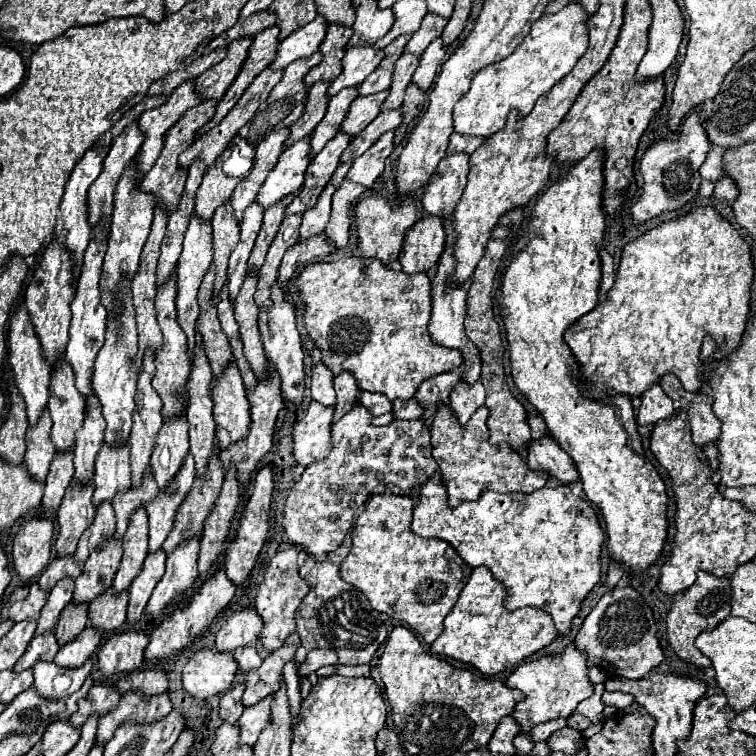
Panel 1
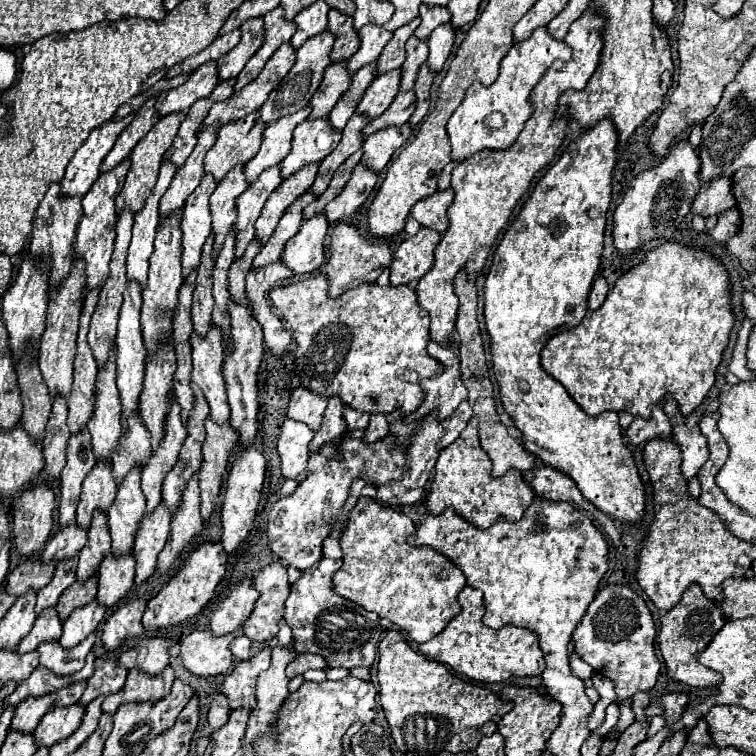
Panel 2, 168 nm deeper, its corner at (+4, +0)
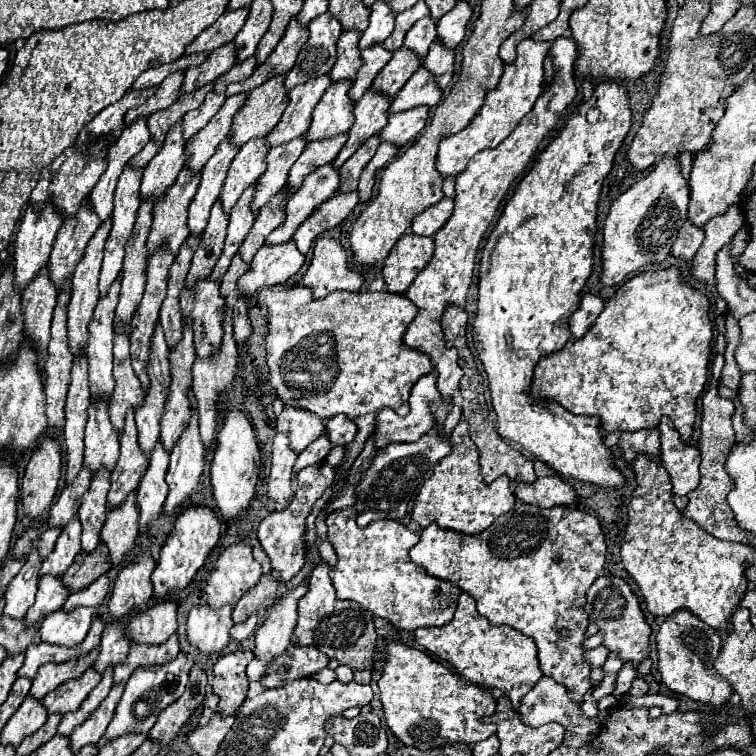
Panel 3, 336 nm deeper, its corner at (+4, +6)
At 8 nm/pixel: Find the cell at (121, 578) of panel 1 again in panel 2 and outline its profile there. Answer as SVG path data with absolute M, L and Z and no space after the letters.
M133 467L127 473L127 479L119 485L113 505L107 509L115 555L125 555L133 549L135 531L145 513L145 495L139 487L139 475L139 467Z

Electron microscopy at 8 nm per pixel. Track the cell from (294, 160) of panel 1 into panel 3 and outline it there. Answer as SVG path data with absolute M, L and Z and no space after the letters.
M339 81L333 83L313 109L311 125L307 133L303 135L305 141L319 141L319 139L331 139L337 135L343 135L353 125L353 103L347 97L351 83Z

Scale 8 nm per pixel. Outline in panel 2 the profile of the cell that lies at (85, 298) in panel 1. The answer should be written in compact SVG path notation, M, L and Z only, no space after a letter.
M123 159L117 167L113 167L107 173L101 173L99 179L93 183L91 191L83 197L83 217L77 227L77 241L75 241L75 257L81 257L87 263L87 289L95 285L103 285L103 279L109 275L109 261L113 253L113 241L115 241L115 197L123 189L125 175L129 171L131 161Z

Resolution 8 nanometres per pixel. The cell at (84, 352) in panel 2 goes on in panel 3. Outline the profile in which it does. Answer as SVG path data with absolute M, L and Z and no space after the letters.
M111 219L103 221L101 227L95 231L95 235L91 237L91 241L87 243L83 261L77 265L75 273L73 273L73 287L71 287L71 301L67 307L67 315L69 315L69 323L67 323L67 339L69 339L69 349L73 353L75 359L83 357L83 351L87 347L87 329L95 311L95 305L99 301L99 289L97 289L97 281L99 281L99 271L101 271L101 261L103 261L103 247L105 241L109 237L109 229L111 229Z

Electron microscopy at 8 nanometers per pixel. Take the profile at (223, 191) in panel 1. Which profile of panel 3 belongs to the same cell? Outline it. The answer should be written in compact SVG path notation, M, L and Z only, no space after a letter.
M285 75L271 77L261 87L247 93L247 101L243 109L235 113L235 121L229 133L229 141L235 147L241 147L251 139L265 137L277 125L289 103L283 79Z

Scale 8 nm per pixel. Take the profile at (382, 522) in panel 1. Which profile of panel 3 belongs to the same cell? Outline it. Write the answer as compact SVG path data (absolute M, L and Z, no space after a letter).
M355 507L333 511L327 517L327 535L337 553L337 565L331 571L337 597L357 601L373 615L379 615L407 631L449 623L457 609L461 589L451 585L451 581L429 575L409 559L409 549L417 544L419 534L393 519L371 521L367 527L359 527L355 519Z

